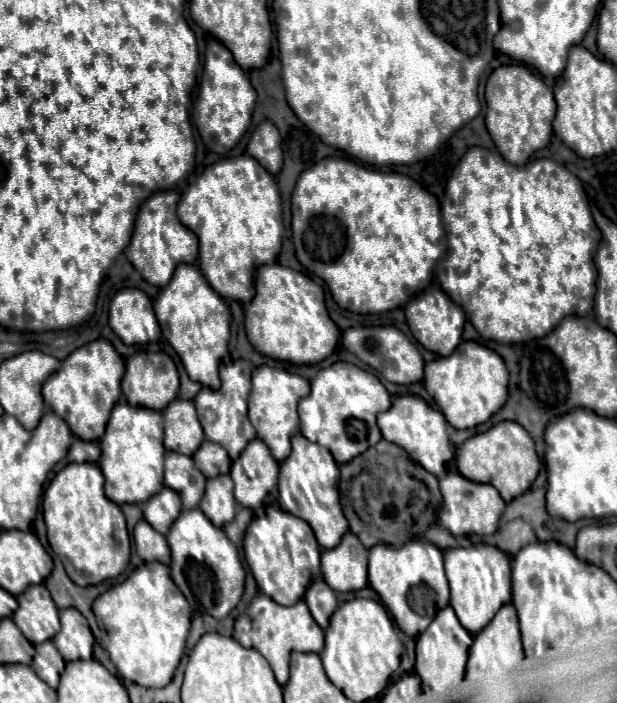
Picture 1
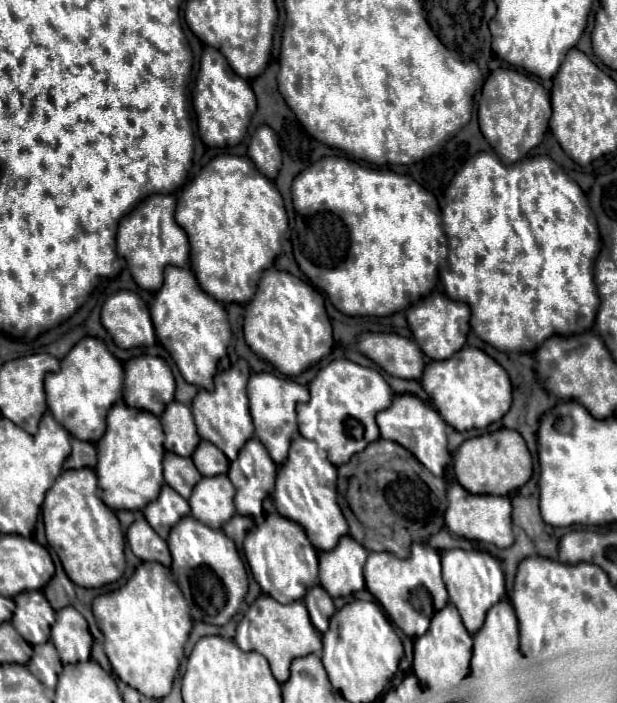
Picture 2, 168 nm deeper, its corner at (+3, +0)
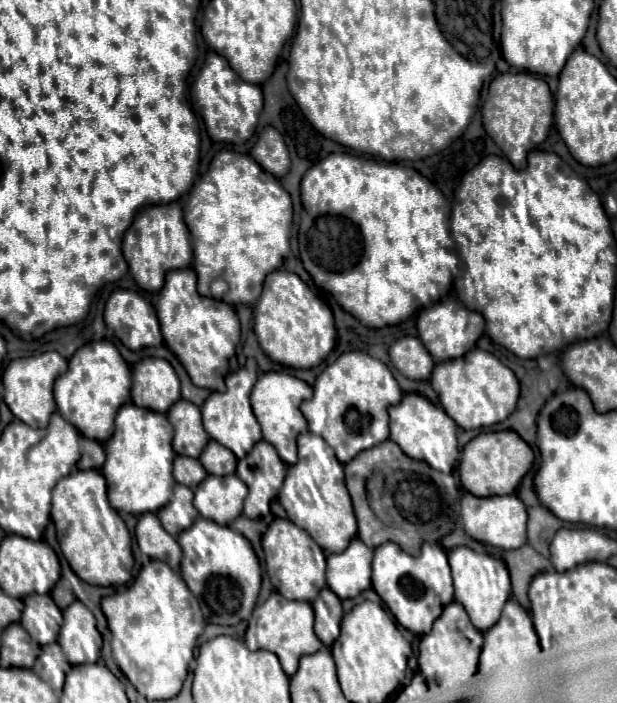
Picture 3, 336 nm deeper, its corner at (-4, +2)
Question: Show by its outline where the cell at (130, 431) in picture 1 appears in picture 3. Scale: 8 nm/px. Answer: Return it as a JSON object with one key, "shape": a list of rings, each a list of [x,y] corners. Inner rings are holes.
{"shape":[[[126,403],[120,407],[116,415],[116,431],[104,443],[106,463],[102,473],[108,483],[108,499],[116,511],[126,513],[156,513],[168,499],[172,499],[172,425],[166,415],[136,407],[134,403]]]}

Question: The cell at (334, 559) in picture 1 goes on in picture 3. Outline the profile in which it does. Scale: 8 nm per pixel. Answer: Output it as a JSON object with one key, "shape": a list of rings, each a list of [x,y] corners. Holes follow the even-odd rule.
{"shape":[[[358,537],[342,553],[330,553],[326,557],[326,583],[340,597],[358,597],[364,589],[370,587],[370,563],[374,551],[366,547]]]}

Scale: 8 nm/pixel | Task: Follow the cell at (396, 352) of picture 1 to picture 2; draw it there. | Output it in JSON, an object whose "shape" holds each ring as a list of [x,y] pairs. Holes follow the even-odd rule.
{"shape":[[[365,333],[357,341],[357,349],[393,377],[421,379],[423,353],[411,339],[395,333]]]}

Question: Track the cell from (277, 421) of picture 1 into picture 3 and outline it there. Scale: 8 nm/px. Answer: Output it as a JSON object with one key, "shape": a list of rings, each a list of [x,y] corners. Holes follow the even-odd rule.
{"shape":[[[278,371],[258,375],[258,381],[252,389],[252,409],[256,419],[260,421],[264,441],[272,443],[280,459],[288,465],[296,463],[298,459],[296,457],[296,437],[306,431],[306,419],[300,413],[300,403],[310,397],[312,397],[312,387],[306,381],[294,375],[288,375],[288,373],[278,373]]]}

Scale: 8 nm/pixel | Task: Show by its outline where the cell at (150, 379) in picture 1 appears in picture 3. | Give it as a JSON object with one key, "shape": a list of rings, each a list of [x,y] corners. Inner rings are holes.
{"shape":[[[148,357],[132,369],[132,401],[138,407],[166,413],[180,399],[180,381],[166,359]]]}

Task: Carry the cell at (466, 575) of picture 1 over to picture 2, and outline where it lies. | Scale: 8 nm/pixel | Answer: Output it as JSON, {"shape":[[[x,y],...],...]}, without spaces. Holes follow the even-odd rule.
{"shape":[[[449,549],[441,551],[441,565],[449,601],[459,609],[463,625],[469,629],[469,633],[477,633],[485,621],[485,613],[505,597],[505,573],[501,563],[485,551]]]}

